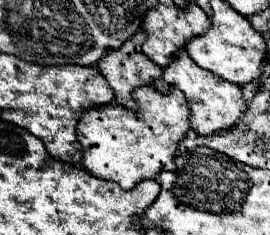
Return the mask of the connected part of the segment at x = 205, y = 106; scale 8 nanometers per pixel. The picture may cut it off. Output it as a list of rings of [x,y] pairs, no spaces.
[[[185,49],[173,57],[173,61],[169,63],[167,69],[163,69],[163,79],[159,83],[159,91],[169,93],[171,89],[179,89],[185,93],[185,99],[191,109],[191,129],[197,135],[213,135],[221,129],[235,127],[247,107],[241,87],[227,83],[227,81],[219,79],[217,75],[197,67]]]

